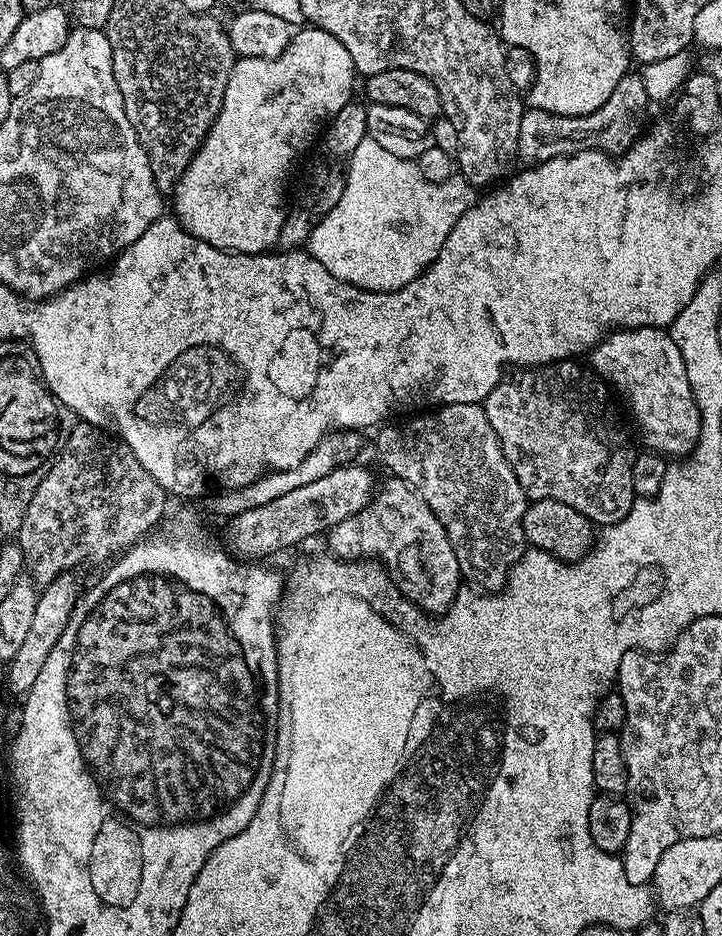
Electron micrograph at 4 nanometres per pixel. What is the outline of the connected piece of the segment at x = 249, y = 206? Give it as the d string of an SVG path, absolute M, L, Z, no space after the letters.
M315 26L301 27L286 50L274 58L239 57L232 66L222 110L170 196L171 211L185 232L223 252L254 254L275 249L289 203L288 175L292 163L315 145L342 106L353 103L352 87L356 80L358 84L350 50L334 34Z

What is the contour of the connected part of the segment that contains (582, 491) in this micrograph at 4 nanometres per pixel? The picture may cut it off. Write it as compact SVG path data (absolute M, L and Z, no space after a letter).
M575 359L555 360L552 364L539 364L536 368L525 368L515 374L517 376L509 375L501 379L482 403L486 418L502 446L502 454L506 454L524 495L529 501L566 502L566 506L574 506L578 514L596 526L617 524L626 518L634 499L634 447L632 448L632 440L612 405L613 393L609 385L591 367L584 365L583 368Z

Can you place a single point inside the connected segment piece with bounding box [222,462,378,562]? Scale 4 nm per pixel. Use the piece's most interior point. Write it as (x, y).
(312, 507)

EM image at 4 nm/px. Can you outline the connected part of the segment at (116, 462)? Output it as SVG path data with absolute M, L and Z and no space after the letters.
M77 423L64 447L52 460L46 478L38 482L34 498L30 498L30 506L26 506L26 518L18 533L18 543L22 546L27 575L37 585L45 586L60 576L75 573L75 568L91 560L107 561L123 553L145 539L165 519L164 507L170 501L169 493L154 482L150 474L146 474L146 466L134 458L123 440L112 434L107 436L104 430L95 424Z

